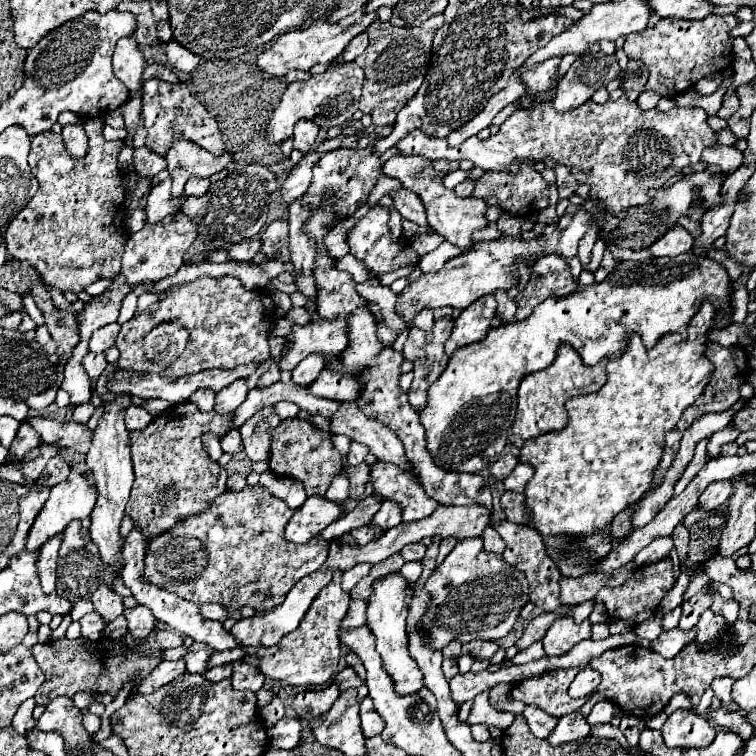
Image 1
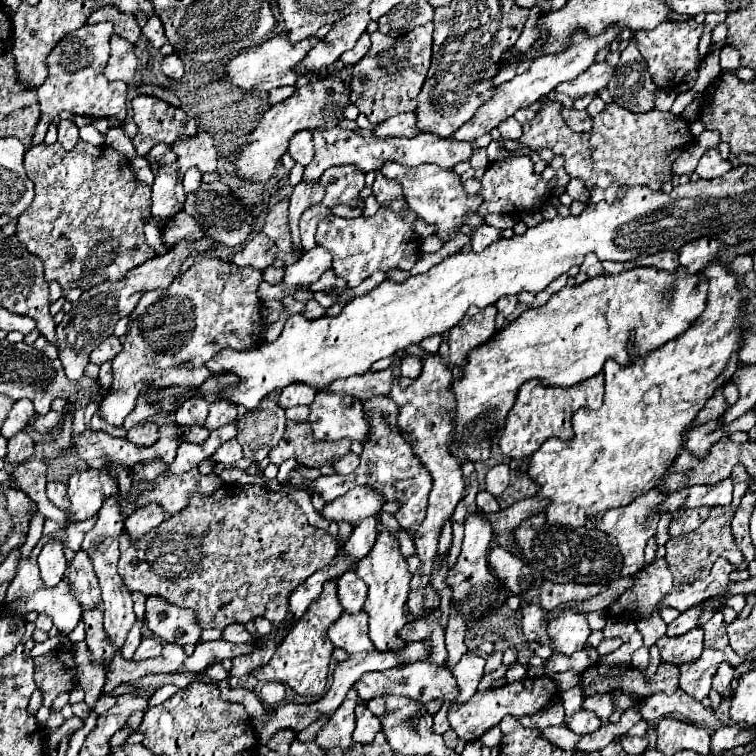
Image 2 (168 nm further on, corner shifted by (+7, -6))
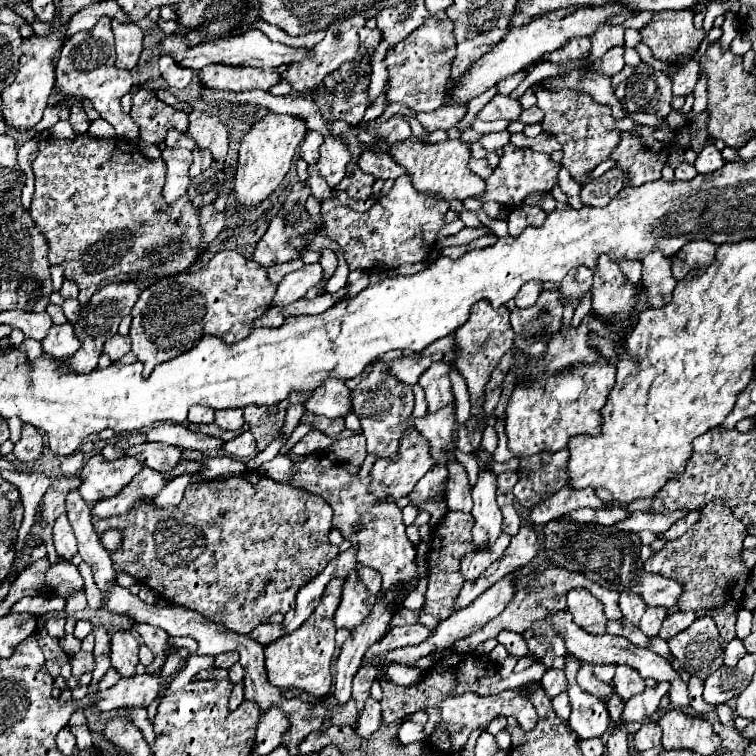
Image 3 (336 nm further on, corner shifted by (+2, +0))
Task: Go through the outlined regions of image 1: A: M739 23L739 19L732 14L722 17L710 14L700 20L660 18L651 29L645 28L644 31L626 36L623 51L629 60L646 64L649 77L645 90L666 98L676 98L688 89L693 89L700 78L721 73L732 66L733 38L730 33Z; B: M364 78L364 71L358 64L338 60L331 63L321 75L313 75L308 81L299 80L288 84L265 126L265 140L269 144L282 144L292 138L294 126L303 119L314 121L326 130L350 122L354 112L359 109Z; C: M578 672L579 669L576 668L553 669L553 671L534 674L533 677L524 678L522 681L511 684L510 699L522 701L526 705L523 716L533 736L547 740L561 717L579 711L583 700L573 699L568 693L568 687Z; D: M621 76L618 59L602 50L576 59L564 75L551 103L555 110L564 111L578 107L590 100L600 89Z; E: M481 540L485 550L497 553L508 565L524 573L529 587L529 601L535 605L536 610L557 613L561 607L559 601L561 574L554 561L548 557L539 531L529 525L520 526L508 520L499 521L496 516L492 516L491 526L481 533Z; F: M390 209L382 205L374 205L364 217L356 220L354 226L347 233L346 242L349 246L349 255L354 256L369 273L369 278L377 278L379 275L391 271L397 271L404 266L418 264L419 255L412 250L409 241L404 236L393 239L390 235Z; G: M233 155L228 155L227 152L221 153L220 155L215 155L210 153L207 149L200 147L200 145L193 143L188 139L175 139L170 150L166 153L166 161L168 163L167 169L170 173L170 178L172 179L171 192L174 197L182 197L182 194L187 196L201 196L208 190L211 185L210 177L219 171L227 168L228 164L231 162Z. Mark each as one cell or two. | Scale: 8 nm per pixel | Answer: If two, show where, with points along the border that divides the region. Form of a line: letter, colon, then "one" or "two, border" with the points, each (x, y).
A: one
B: one
C: two, border (526, 705), (530, 704), (540, 708), (558, 719)
D: one
E: two, border (490, 526), (505, 542), (501, 556)
F: one
G: two, border (209, 178), (192, 175), (184, 185), (185, 193)

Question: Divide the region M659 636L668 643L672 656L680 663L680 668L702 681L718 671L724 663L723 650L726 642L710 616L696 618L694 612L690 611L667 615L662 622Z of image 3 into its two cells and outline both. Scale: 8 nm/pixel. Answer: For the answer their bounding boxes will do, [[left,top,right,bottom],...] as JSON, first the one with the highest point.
[[659,611,696,642],[667,616,725,681]]

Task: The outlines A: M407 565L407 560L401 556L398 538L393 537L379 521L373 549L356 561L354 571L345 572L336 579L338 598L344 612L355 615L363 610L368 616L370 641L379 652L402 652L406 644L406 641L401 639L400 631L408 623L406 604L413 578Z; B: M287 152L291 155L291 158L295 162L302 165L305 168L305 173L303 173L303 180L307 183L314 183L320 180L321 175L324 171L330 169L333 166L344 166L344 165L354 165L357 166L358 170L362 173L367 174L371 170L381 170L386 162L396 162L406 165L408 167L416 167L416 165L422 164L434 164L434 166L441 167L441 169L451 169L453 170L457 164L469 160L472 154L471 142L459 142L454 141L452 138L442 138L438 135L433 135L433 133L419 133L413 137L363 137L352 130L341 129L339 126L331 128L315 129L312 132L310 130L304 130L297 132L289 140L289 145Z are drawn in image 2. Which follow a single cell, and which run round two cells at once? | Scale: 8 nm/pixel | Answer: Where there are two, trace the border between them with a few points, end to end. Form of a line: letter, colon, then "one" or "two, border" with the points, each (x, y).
A: two, border (353, 572), (367, 586), (362, 609)
B: two, border (312, 132), (313, 155), (305, 167)

